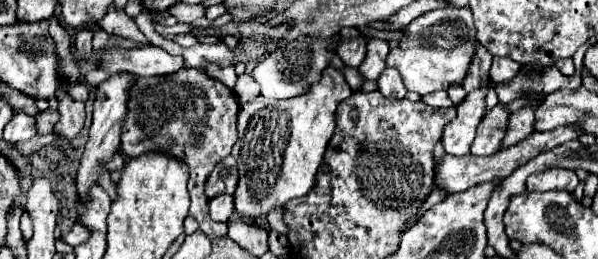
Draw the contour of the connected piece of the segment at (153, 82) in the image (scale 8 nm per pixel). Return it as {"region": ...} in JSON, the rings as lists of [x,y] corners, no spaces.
{"region":[[[184,69],[174,75],[164,75],[164,77],[138,77],[136,85],[130,91],[130,101],[128,101],[128,117],[124,123],[122,131],[122,151],[128,157],[138,157],[144,153],[166,153],[172,157],[182,159],[188,165],[190,171],[190,181],[188,181],[188,191],[190,191],[190,215],[198,221],[200,229],[206,233],[208,239],[222,237],[226,235],[226,223],[216,223],[208,215],[208,197],[204,195],[204,183],[212,169],[230,155],[232,145],[236,143],[236,119],[238,119],[238,109],[240,103],[224,83],[208,77],[206,73],[198,69]]]}

